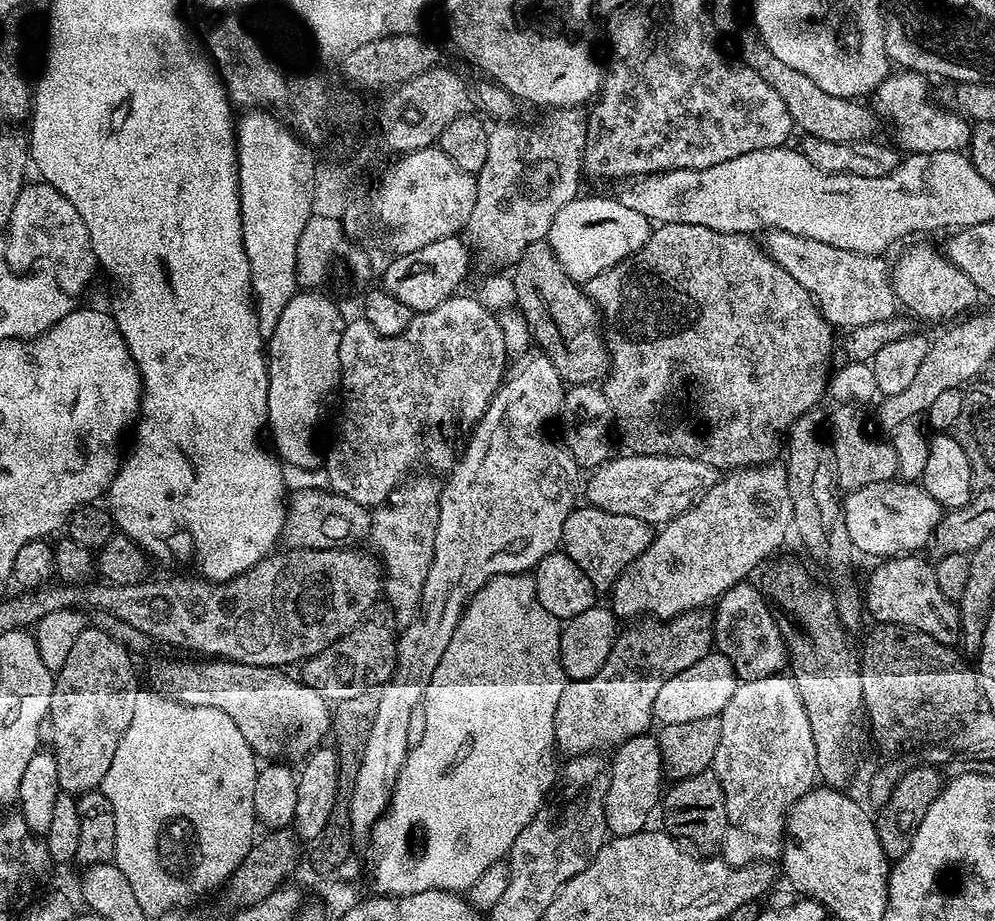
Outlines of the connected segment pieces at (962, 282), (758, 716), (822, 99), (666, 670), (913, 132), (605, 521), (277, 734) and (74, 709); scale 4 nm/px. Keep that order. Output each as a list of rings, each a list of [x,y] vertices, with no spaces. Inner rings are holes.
[[[916,244],[901,258],[890,272],[892,288],[896,291],[896,299],[904,304],[916,316],[924,320],[955,321],[965,314],[971,313],[976,304],[978,293],[974,282],[948,261],[947,255],[928,244]]]
[[[788,674],[745,680],[719,717],[722,738],[718,738],[711,771],[715,772],[726,798],[728,829],[724,835],[722,859],[735,868],[779,861],[784,854],[788,812],[818,784],[814,734],[798,686]]]
[[[755,31],[743,32],[739,33],[739,59],[743,60],[746,66],[750,66],[750,70],[754,70],[754,74],[758,74],[762,82],[770,85],[778,93],[778,98],[782,98],[782,102],[786,102],[793,125],[799,131],[801,128],[804,136],[813,136],[826,142],[857,144],[860,140],[871,140],[877,135],[875,132],[878,116],[871,107],[863,108],[860,105],[863,103],[856,98],[847,100],[841,96],[826,94],[826,90],[819,88],[815,82],[810,82],[806,74],[798,74],[798,70],[786,66],[786,62],[774,58],[774,54],[770,54],[770,50]]]
[[[697,610],[695,612],[681,612],[679,616],[675,616],[667,622],[640,622],[637,628],[632,628],[629,632],[621,631],[616,637],[614,646],[612,647],[612,653],[610,658],[606,658],[606,666],[602,666],[602,670],[598,670],[598,674],[594,674],[594,678],[589,680],[568,680],[562,690],[562,698],[558,698],[558,710],[556,711],[556,717],[554,718],[554,730],[556,731],[556,748],[559,751],[565,752],[565,757],[573,758],[578,756],[587,756],[589,754],[603,753],[603,748],[609,748],[609,750],[615,749],[617,746],[624,743],[631,736],[642,736],[649,731],[648,728],[654,724],[652,711],[654,710],[654,700],[658,695],[658,690],[670,678],[676,674],[681,674],[682,670],[689,669],[694,665],[694,662],[699,662],[702,658],[705,658],[709,652],[714,648],[714,620],[711,615],[703,616],[703,611]]]
[[[898,70],[890,74],[876,87],[874,108],[881,117],[893,120],[897,124],[896,132],[900,135],[899,147],[905,153],[913,152],[964,152],[970,139],[970,124],[965,117],[949,110],[939,108],[920,89],[926,84],[925,77],[916,72]]]
[[[577,506],[566,518],[562,550],[570,559],[578,562],[578,570],[590,578],[597,590],[608,590],[622,570],[626,570],[630,562],[638,559],[652,545],[653,535],[653,525],[630,518],[630,514],[610,514],[601,508]]]
[[[210,658],[206,664],[195,664],[192,660],[156,660],[149,670],[148,676],[152,679],[151,687],[161,696],[175,700],[177,704],[186,706],[204,706],[221,708],[230,714],[234,726],[242,730],[242,738],[251,746],[257,757],[272,756],[268,758],[283,758],[285,761],[303,761],[311,755],[316,748],[329,739],[332,730],[332,713],[329,701],[318,694],[310,686],[306,686],[299,678],[291,680],[283,676],[284,672],[279,667],[260,667],[258,665],[243,665],[242,662]]]
[[[85,626],[74,646],[70,646],[70,654],[66,654],[62,670],[55,673],[47,723],[50,728],[52,724],[50,752],[57,760],[61,793],[79,798],[87,792],[97,791],[103,785],[106,770],[110,770],[110,762],[114,762],[114,753],[118,751],[118,742],[122,742],[122,734],[126,734],[130,722],[134,722],[134,710],[138,710],[142,685],[136,681],[132,656],[133,653],[109,632],[95,626]]]

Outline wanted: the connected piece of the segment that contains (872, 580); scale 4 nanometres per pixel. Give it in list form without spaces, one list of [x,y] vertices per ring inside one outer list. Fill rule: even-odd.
[[[905,554],[884,558],[868,576],[866,612],[876,624],[897,624],[930,634],[938,642],[952,646],[959,641],[959,610],[953,601],[942,594],[938,586],[935,567],[927,564],[920,554]]]

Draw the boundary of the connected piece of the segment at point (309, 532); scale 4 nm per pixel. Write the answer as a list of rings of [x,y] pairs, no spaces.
[[[302,490],[292,492],[286,504],[288,517],[284,520],[283,543],[289,549],[309,548],[310,550],[347,549],[356,546],[359,540],[367,541],[372,531],[373,513],[350,498],[339,496],[331,490]]]

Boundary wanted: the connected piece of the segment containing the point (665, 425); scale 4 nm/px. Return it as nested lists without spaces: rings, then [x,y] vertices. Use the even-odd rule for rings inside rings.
[[[662,224],[649,235],[647,242],[640,247],[639,252],[637,252],[635,256],[627,256],[622,262],[618,262],[606,270],[602,270],[602,274],[594,274],[594,278],[583,281],[582,287],[584,293],[586,293],[589,300],[595,304],[597,312],[599,312],[602,317],[602,332],[606,337],[606,347],[610,357],[608,375],[604,377],[602,387],[614,413],[615,431],[617,433],[620,431],[620,436],[624,439],[625,446],[628,447],[625,449],[627,449],[629,453],[637,456],[677,456],[678,458],[694,458],[698,462],[708,464],[711,468],[717,470],[743,470],[753,466],[764,466],[771,461],[768,459],[776,452],[775,436],[778,435],[780,431],[783,433],[785,430],[791,429],[799,416],[805,416],[806,413],[813,411],[813,409],[817,407],[816,403],[822,398],[825,399],[826,377],[830,372],[830,368],[828,370],[828,359],[832,356],[832,335],[834,335],[834,329],[832,325],[828,323],[828,319],[826,319],[824,313],[820,311],[810,293],[802,286],[798,286],[798,282],[794,282],[794,278],[790,274],[786,274],[786,270],[782,270],[782,266],[778,266],[778,262],[774,262],[770,259],[768,253],[764,251],[763,247],[761,247],[757,241],[755,244],[752,240],[755,239],[753,239],[751,235],[743,232],[719,232],[718,230],[710,230],[706,226],[690,226],[689,224]]]

